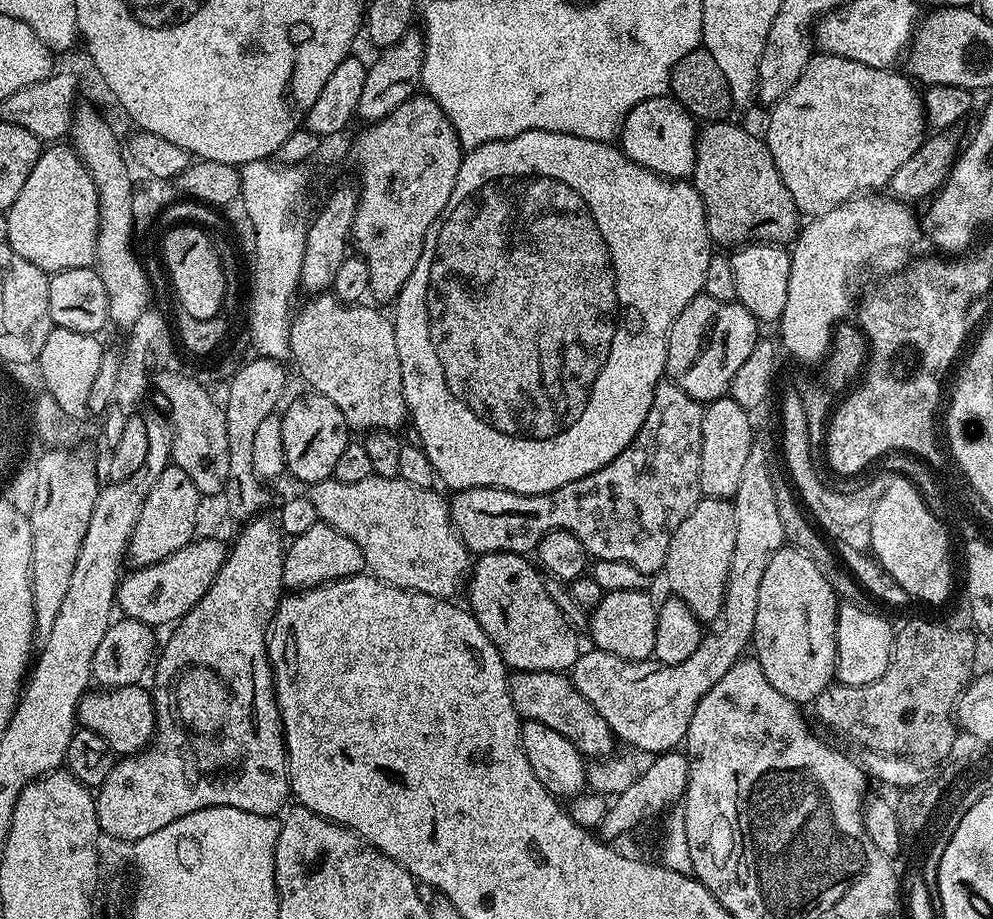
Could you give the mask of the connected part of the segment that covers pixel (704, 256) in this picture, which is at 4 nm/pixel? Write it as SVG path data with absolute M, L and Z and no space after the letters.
M530 130L519 132L505 140L486 142L482 146L471 149L461 159L458 178L454 182L454 194L450 194L450 202L446 202L446 210L434 226L426 234L426 242L422 250L422 258L418 258L418 266L414 266L414 274L402 286L399 296L394 301L396 316L394 327L396 330L396 345L398 346L398 362L402 366L402 390L406 398L406 406L410 417L410 424L416 427L419 443L434 466L439 483L445 484L451 490L462 488L501 488L517 492L523 496L530 494L546 494L558 490L558 486L566 486L566 482L574 482L578 478L586 478L586 474L594 474L594 470L602 470L626 446L630 446L632 439L642 430L642 422L646 422L646 414L650 414L650 402L654 402L654 390L657 384L666 376L666 354L668 353L668 331L674 326L678 314L695 298L701 295L706 282L706 265L714 255L714 241L708 234L704 203L696 193L695 184L684 178L669 178L651 172L648 168L638 166L623 150L602 140L578 138L574 134L561 132L547 132L546 130Z

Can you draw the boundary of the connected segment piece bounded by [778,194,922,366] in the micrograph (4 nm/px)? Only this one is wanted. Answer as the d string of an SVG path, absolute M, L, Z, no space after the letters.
M861 194L853 200L842 202L842 206L834 206L834 210L826 214L811 217L801 227L790 248L790 283L786 289L786 310L782 310L778 321L778 344L783 355L785 352L790 359L797 360L800 364L823 364L836 325L847 317L844 315L851 308L853 311L854 297L857 295L856 283L860 276L867 272L898 272L913 259L912 244L922 240L922 224L918 216L908 208L911 207L905 201L888 194Z

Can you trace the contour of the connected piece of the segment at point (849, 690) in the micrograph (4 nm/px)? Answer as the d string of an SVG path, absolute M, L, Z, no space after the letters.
M908 620L899 625L894 636L890 666L878 682L866 686L846 686L833 682L816 696L816 716L828 728L841 732L848 740L857 740L861 749L884 752L887 755L913 757L917 761L947 761L956 744L958 728L954 723L954 709L958 698L973 679L972 663L976 660L977 637L971 631L955 632L944 624L932 620Z

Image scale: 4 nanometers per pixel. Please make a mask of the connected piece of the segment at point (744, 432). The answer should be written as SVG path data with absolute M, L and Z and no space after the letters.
M731 395L721 400L713 400L705 407L702 418L702 470L700 471L700 491L713 500L735 497L746 458L754 443L752 420L749 409L738 406Z

